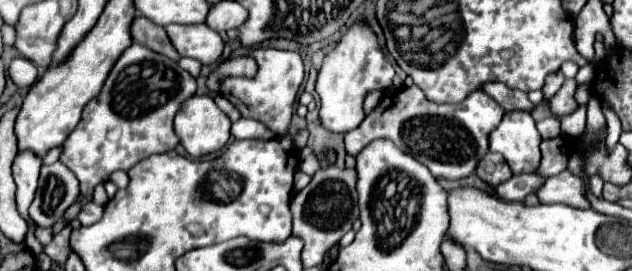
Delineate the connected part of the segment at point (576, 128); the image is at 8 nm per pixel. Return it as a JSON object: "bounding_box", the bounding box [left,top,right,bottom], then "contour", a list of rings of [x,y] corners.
{"bounding_box":[560,105,587,138],"contour":[[[580,105],[573,113],[560,119],[561,133],[574,138],[584,132],[586,126],[587,106]]]}

